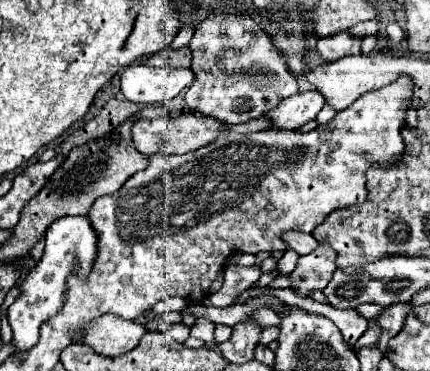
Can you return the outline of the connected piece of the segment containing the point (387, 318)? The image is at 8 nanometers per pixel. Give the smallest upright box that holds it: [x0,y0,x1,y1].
[375,304,411,352]

